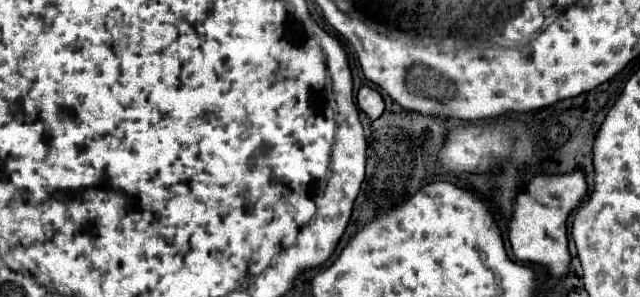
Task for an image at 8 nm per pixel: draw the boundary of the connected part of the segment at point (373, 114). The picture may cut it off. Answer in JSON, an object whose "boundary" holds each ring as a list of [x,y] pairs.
{"boundary":[[[363,85],[357,93],[357,103],[361,107],[361,111],[365,111],[369,115],[369,119],[377,119],[383,113],[383,97],[379,95],[377,89]]]}

